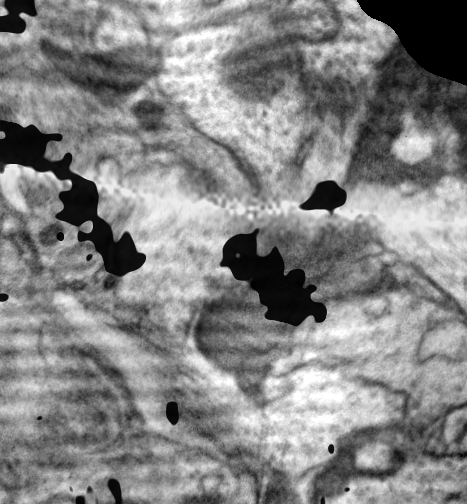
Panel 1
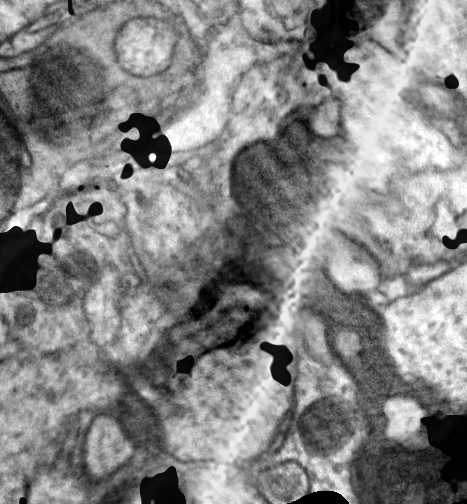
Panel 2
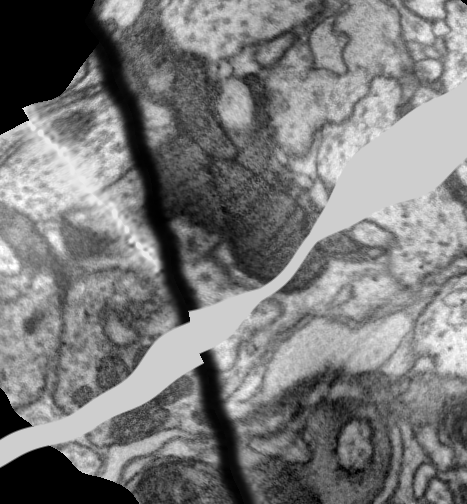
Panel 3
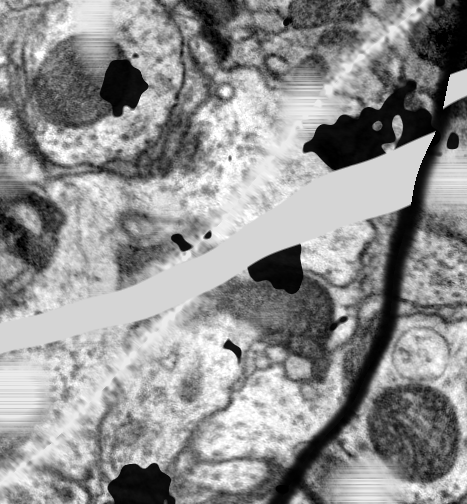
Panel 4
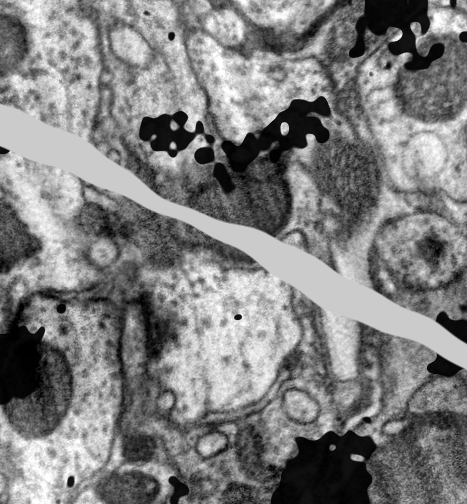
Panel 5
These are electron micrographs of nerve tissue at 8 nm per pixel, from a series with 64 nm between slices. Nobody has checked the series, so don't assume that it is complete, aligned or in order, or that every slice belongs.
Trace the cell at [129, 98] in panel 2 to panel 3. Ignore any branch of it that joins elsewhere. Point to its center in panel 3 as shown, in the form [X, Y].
[287, 446]

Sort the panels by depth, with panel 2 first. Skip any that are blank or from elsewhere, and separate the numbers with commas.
2, 3, 1, 5, 4

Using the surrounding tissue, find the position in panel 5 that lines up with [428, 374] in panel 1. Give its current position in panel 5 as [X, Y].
[160, 37]

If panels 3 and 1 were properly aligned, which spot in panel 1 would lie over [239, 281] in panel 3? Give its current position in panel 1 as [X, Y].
[193, 308]

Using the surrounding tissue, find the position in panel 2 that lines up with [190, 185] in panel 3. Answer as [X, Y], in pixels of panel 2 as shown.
[272, 258]

